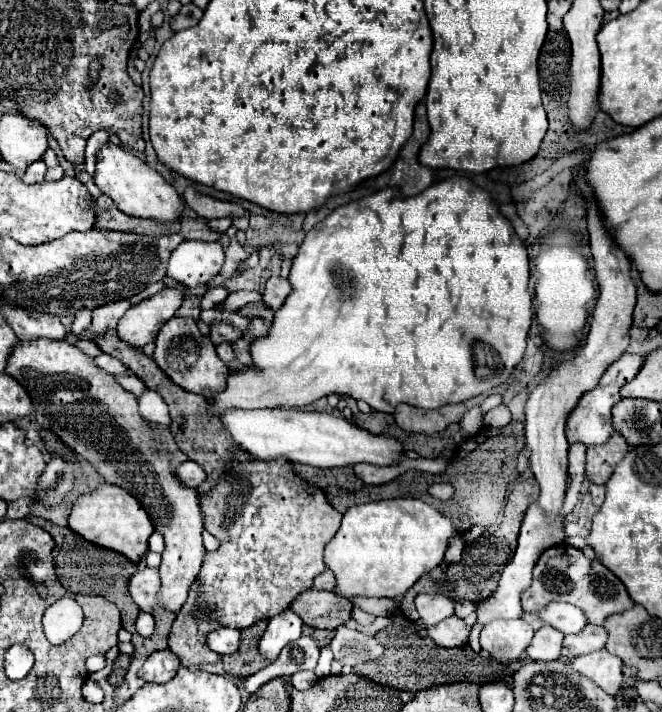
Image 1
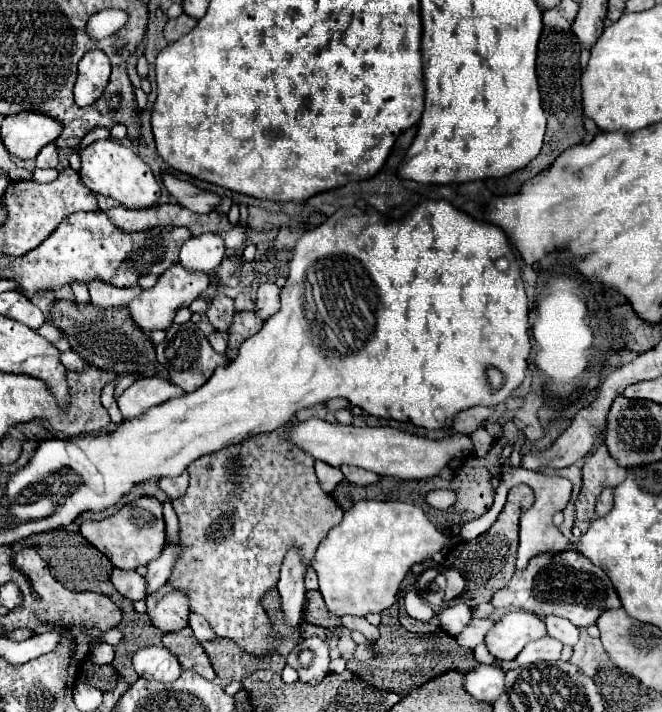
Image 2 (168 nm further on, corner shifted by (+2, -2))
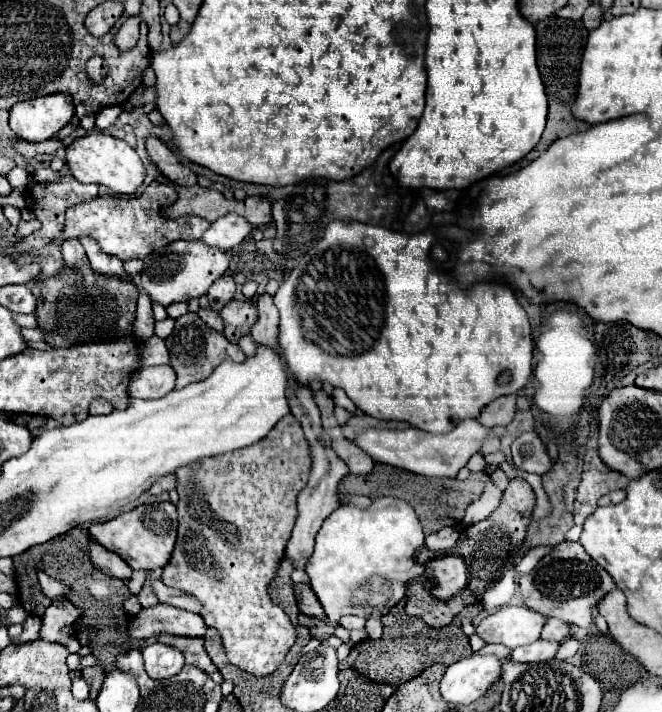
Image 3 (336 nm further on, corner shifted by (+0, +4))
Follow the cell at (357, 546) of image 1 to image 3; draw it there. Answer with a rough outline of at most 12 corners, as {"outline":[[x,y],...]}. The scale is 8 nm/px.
{"outline":[[405,500],[341,504],[305,564],[327,620],[385,616],[423,542]]}

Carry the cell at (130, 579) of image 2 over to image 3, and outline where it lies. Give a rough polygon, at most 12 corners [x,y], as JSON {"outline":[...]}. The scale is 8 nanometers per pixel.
{"outline":[[89,538],[93,566],[107,576],[129,580],[133,570],[123,558]]}

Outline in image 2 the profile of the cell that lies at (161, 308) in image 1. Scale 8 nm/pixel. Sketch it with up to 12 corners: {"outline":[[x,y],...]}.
{"outline":[[175,264],[129,304],[145,332],[165,330],[209,286]]}

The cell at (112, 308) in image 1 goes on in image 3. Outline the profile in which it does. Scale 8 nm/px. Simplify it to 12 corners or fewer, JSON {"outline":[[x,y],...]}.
{"outline":[[81,238],[93,270],[107,276],[123,278],[123,262],[105,254],[93,238]]}

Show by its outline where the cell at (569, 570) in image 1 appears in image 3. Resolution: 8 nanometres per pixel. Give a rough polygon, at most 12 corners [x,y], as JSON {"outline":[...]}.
{"outline":[[579,542],[521,574],[523,604],[587,628],[615,582]]}

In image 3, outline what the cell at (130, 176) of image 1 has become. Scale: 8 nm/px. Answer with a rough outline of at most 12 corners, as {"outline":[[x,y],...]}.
{"outline":[[97,130],[67,146],[71,174],[131,196],[145,166],[127,142]]}

